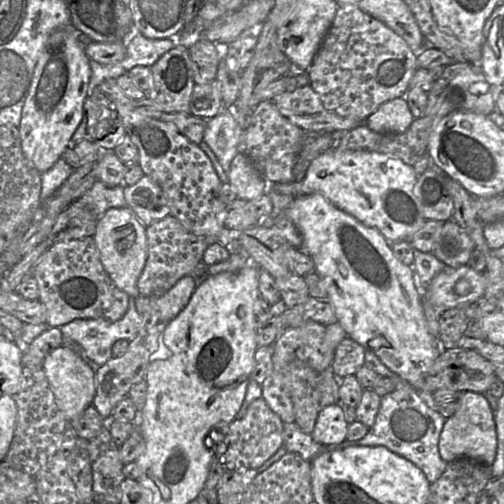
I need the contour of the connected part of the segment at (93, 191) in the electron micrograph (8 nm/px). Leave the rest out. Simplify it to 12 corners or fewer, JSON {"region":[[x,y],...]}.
{"region":[[96,180],[76,201],[99,217],[110,208],[126,207],[124,186]]}

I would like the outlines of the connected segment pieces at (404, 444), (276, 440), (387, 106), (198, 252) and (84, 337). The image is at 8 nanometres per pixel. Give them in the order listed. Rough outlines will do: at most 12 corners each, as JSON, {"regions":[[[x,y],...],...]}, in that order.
{"regions":[[[370,350],[364,365],[391,378],[375,423],[350,445],[385,446],[430,483],[447,418]],[[261,397],[234,419],[215,459],[256,469],[283,445],[284,423]],[[404,98],[381,104],[364,124],[377,133],[405,132],[414,116]],[[174,216],[146,227],[139,294],[192,275],[210,244]],[[135,300],[118,321],[75,319],[59,328],[66,341],[100,367],[113,344],[137,336]]]}

